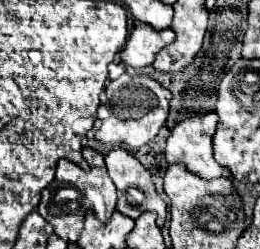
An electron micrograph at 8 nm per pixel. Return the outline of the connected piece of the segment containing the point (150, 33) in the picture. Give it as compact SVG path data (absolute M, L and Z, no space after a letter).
M136 24L130 32L124 50L120 52L120 60L128 68L142 68L150 66L156 58L156 54L174 42L174 32L170 28L166 30L154 30L148 24Z

